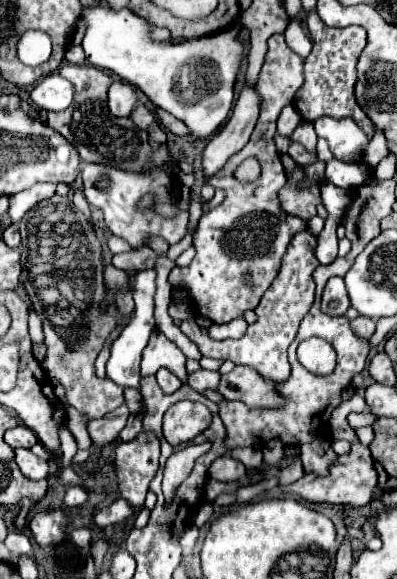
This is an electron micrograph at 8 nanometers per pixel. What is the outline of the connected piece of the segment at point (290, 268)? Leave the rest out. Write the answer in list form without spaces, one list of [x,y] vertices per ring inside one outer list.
[[[305,227],[291,239],[291,243],[283,255],[279,275],[275,277],[271,287],[265,291],[265,295],[261,297],[261,301],[255,309],[257,321],[247,327],[247,333],[241,339],[215,341],[205,333],[205,329],[201,329],[197,325],[195,319],[181,321],[181,325],[179,325],[181,331],[199,347],[201,355],[221,359],[221,361],[229,359],[235,365],[249,365],[255,371],[259,371],[265,379],[271,379],[273,383],[283,383],[291,373],[291,365],[287,361],[287,349],[297,335],[303,315],[307,315],[307,311],[313,305],[313,293],[315,293],[313,271],[319,267],[319,261],[315,257],[315,247],[317,247],[317,237],[311,233],[309,227]]]

